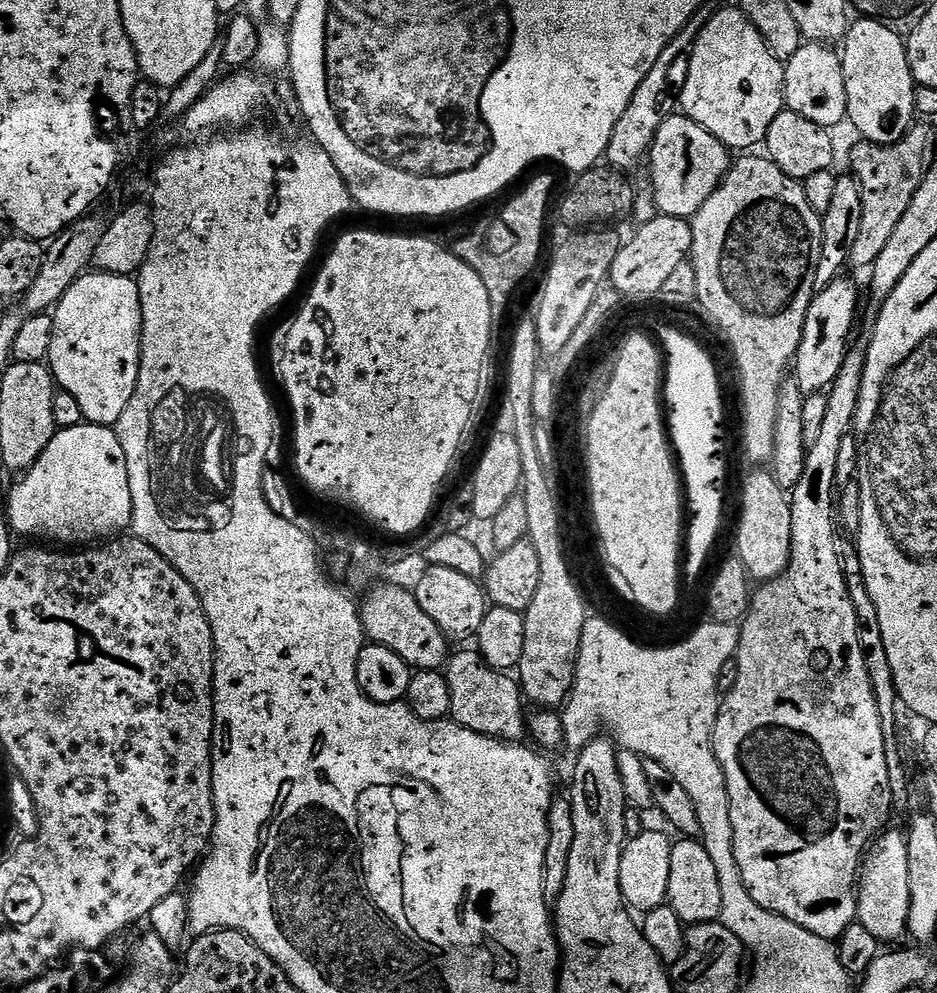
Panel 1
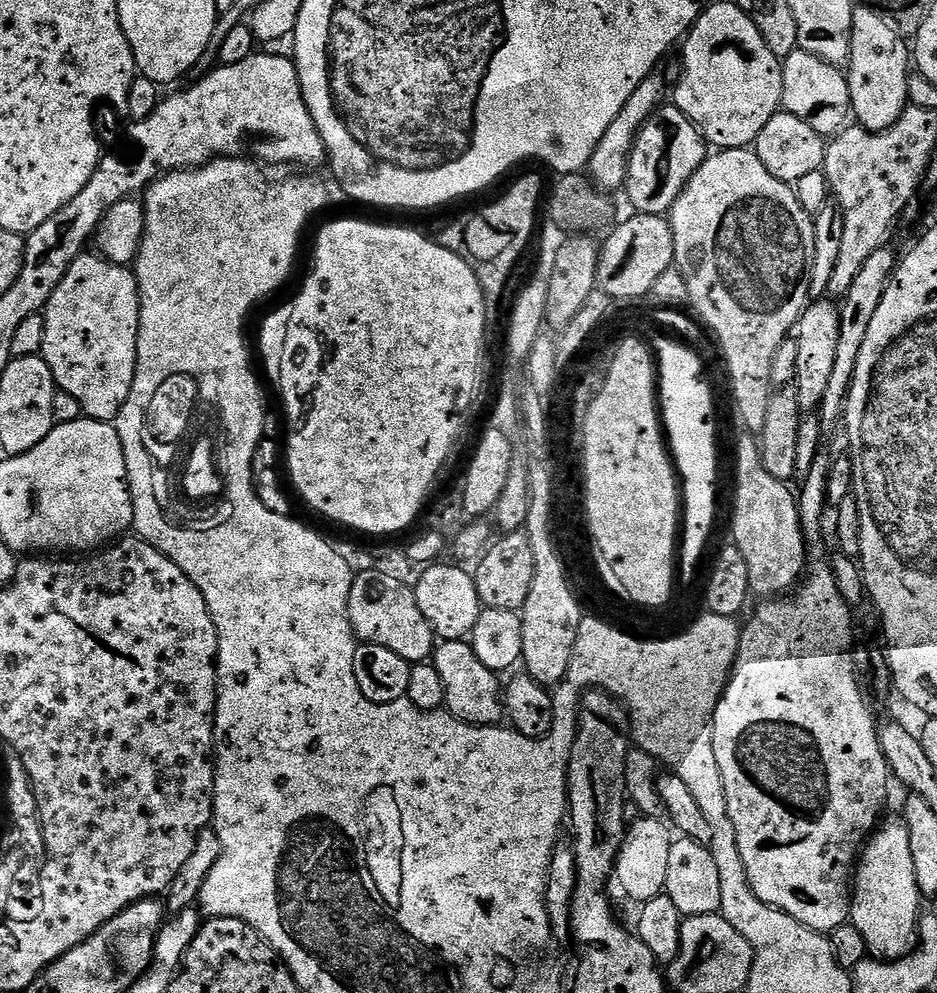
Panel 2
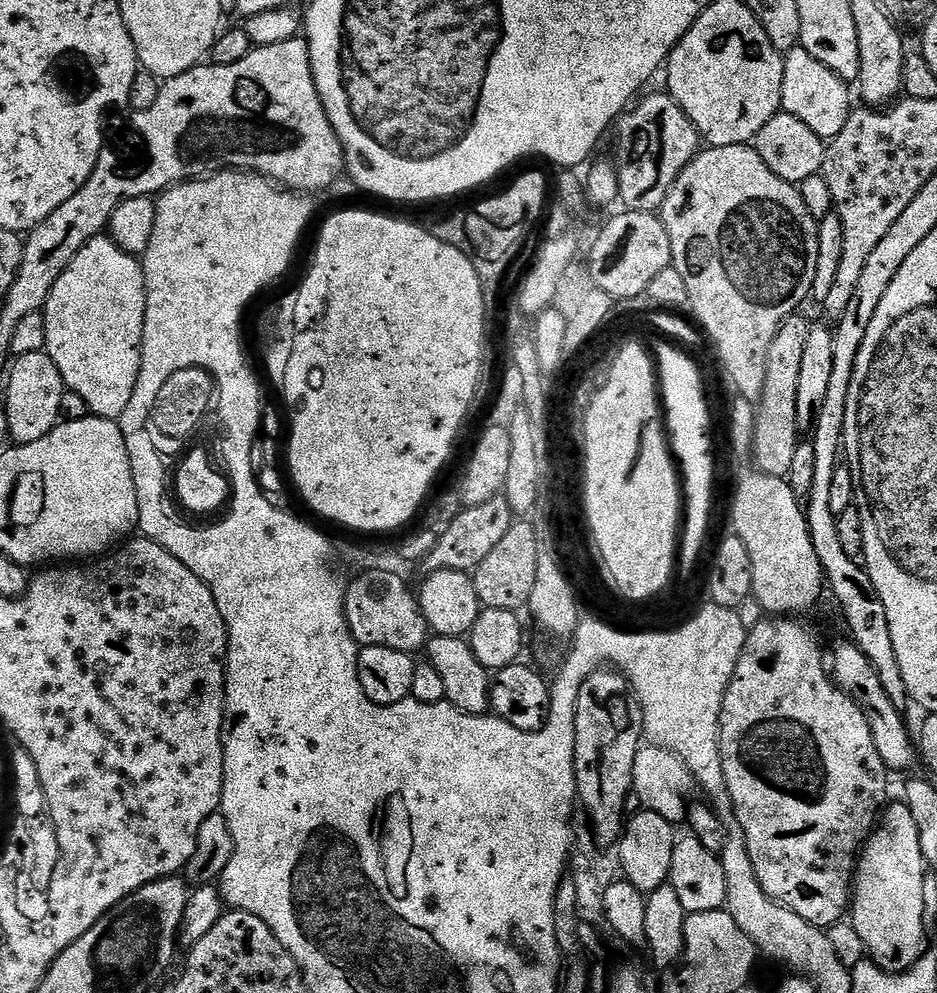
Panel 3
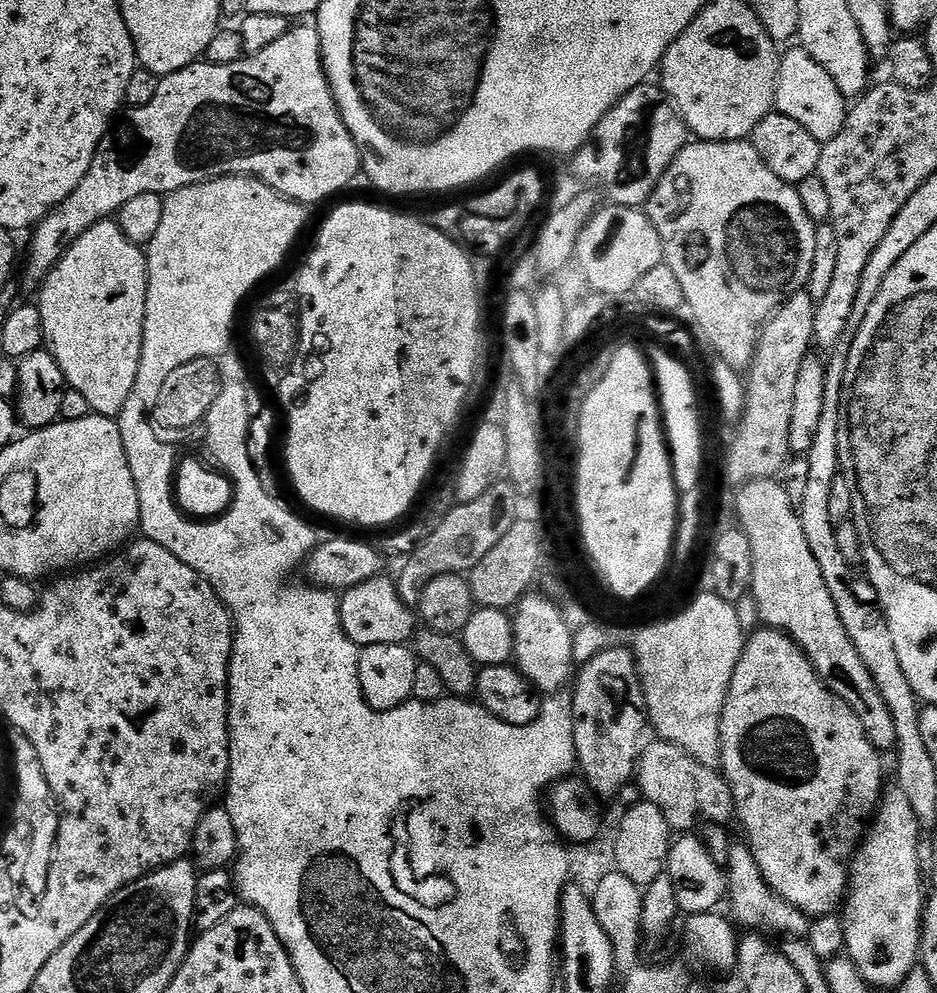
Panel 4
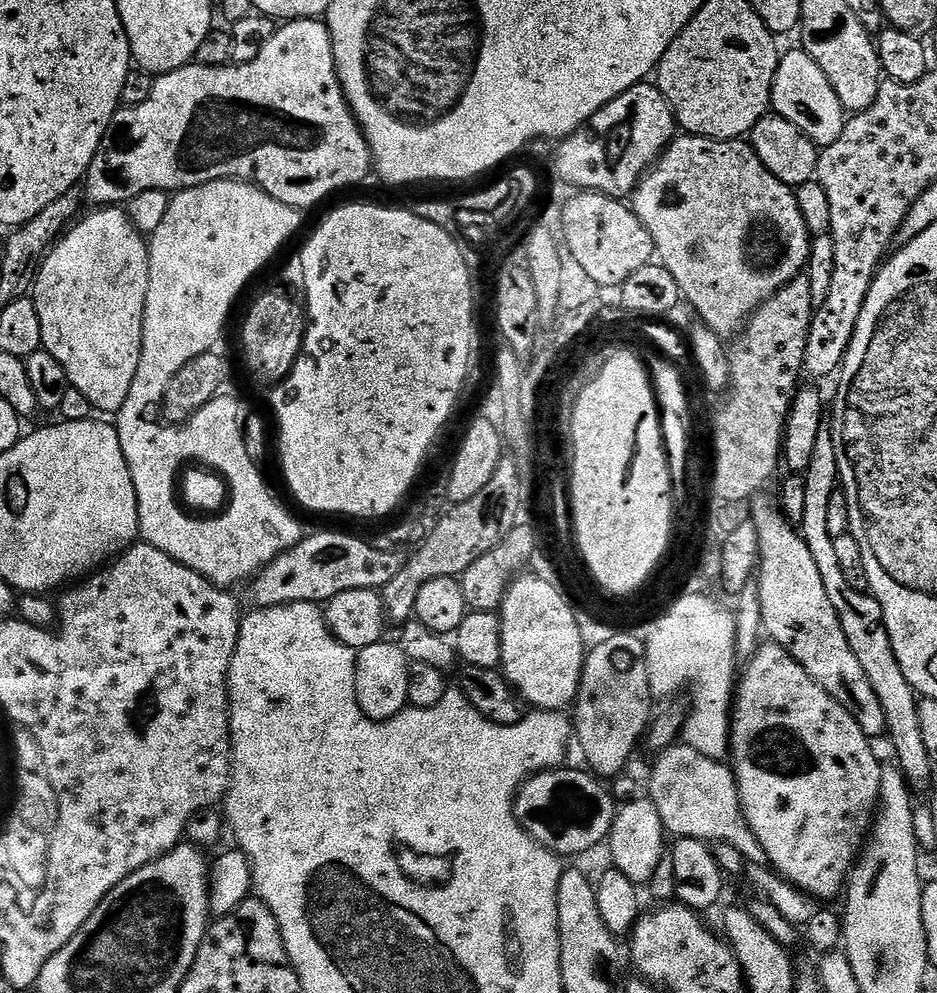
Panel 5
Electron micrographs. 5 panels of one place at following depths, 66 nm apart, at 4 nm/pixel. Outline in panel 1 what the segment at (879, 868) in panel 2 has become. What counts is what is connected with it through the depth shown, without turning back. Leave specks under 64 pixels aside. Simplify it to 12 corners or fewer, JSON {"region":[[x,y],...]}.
{"region":[[907,835],[872,841],[856,919],[879,942],[908,931]]}

